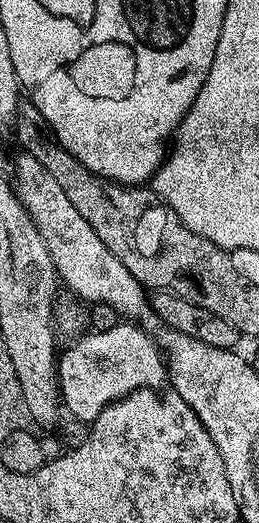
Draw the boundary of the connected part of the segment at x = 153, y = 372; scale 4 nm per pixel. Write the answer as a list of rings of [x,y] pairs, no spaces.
[[[120,323],[117,327],[109,327],[109,331],[87,331],[72,340],[72,345],[57,357],[59,392],[66,412],[68,409],[77,420],[90,423],[105,411],[105,407],[133,391],[158,390],[159,384],[169,377],[167,362],[158,340],[146,332],[150,333],[138,324]]]

